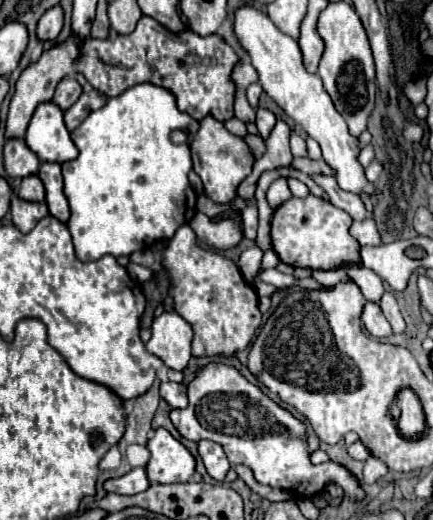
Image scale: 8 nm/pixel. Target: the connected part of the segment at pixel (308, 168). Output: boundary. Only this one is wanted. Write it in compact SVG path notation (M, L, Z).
M294 158L294 160L290 162L290 166L292 166L292 168L296 168L296 170L300 170L300 172L304 172L304 174L314 174L314 172L326 172L326 174L332 174L332 176L334 176L334 172L330 172L330 168L326 168L326 162L324 162L324 160Z

